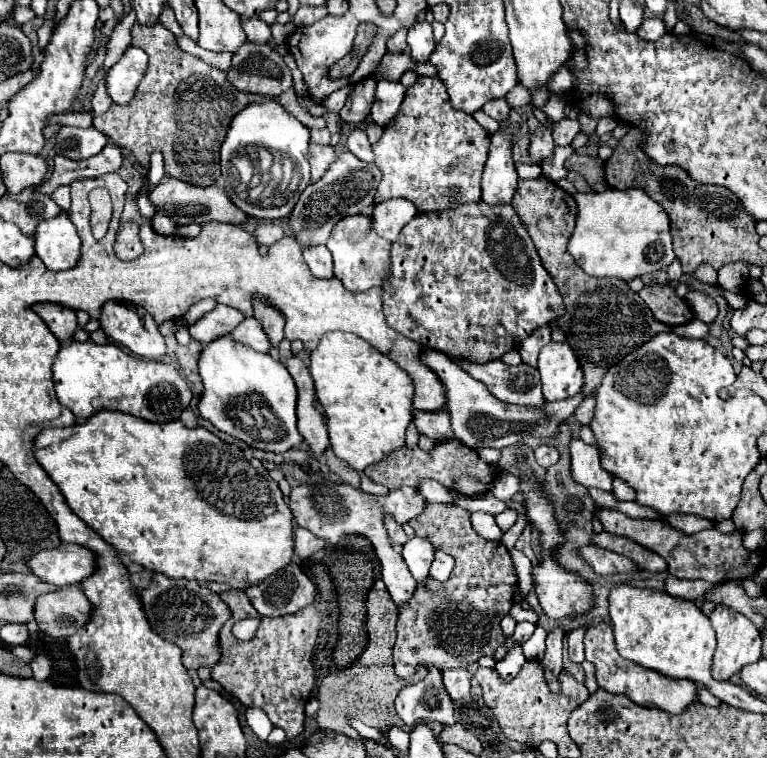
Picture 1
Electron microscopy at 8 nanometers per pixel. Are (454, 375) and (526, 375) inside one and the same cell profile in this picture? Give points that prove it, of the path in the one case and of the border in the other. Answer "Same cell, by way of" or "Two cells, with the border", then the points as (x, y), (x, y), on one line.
Two cells, with the border (447, 355), (448, 358), (452, 359), (452, 362), (455, 362), (462, 370), (465, 370), (472, 378), (485, 384), (486, 388), (496, 398), (508, 403)

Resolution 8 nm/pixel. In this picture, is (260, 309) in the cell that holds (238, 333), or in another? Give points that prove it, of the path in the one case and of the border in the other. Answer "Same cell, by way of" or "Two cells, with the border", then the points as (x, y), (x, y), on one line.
Two cells, with the border (253, 317), (257, 318), (258, 322), (261, 322), (262, 328), (265, 330), (266, 336), (269, 338), (272, 351)

